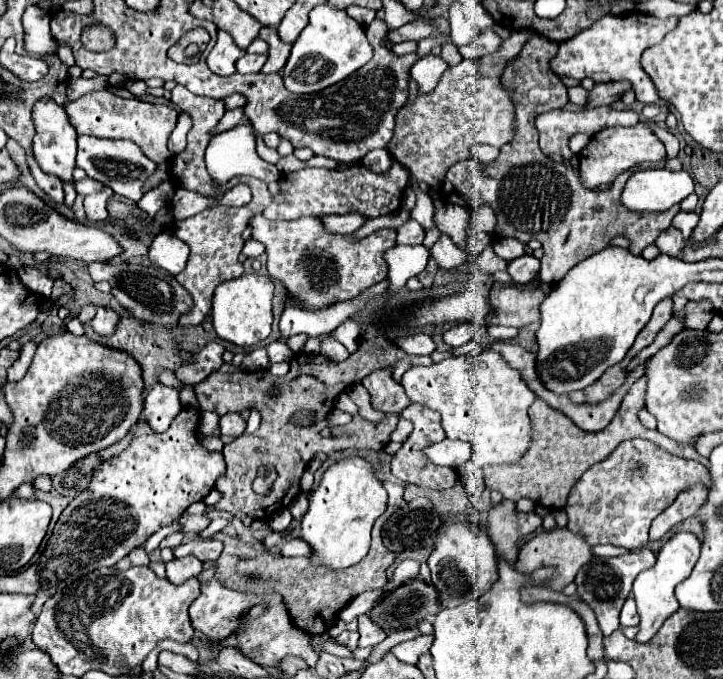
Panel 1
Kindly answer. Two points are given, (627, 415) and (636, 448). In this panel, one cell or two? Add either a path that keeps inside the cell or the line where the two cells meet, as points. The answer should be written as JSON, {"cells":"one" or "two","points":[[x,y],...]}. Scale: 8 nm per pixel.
{"cells":"two","points":[[586,470],[595,465],[595,463],[603,461],[623,441],[637,437],[656,443],[661,449],[668,451],[671,455],[690,460]]}

